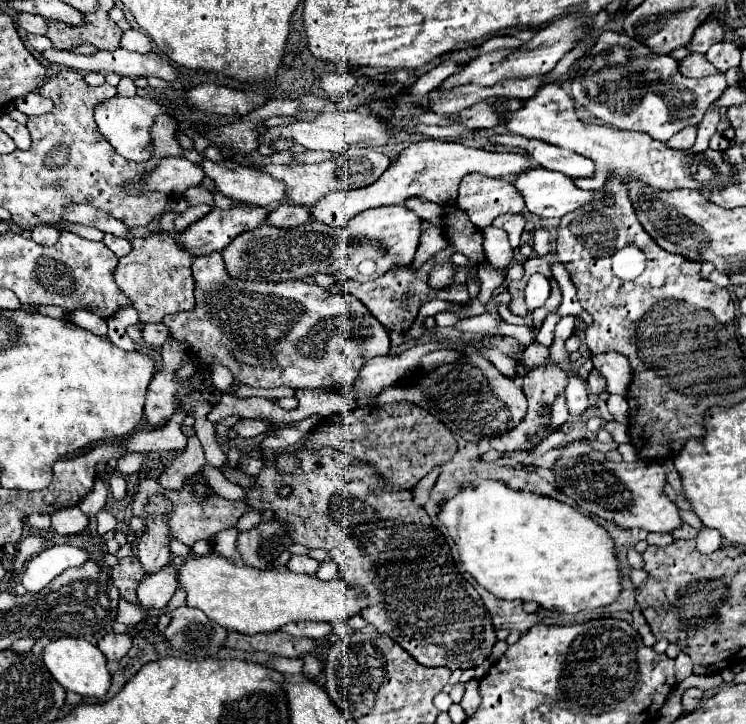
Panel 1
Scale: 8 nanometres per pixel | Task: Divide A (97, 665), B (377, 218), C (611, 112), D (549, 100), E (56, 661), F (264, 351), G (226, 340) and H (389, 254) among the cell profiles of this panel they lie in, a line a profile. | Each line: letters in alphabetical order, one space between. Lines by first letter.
A E
B H
C
D
F G

